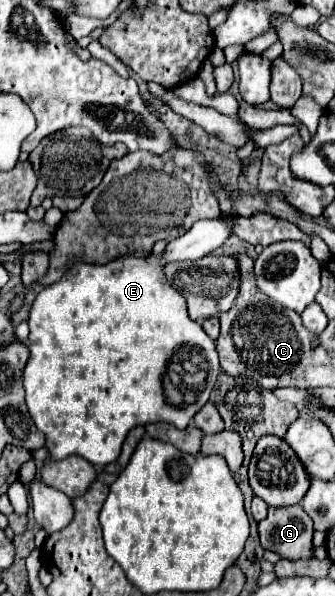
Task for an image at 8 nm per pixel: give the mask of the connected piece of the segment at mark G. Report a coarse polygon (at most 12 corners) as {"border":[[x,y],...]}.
{"border":[[301,505],[269,507],[261,547],[311,559],[313,521]]}

